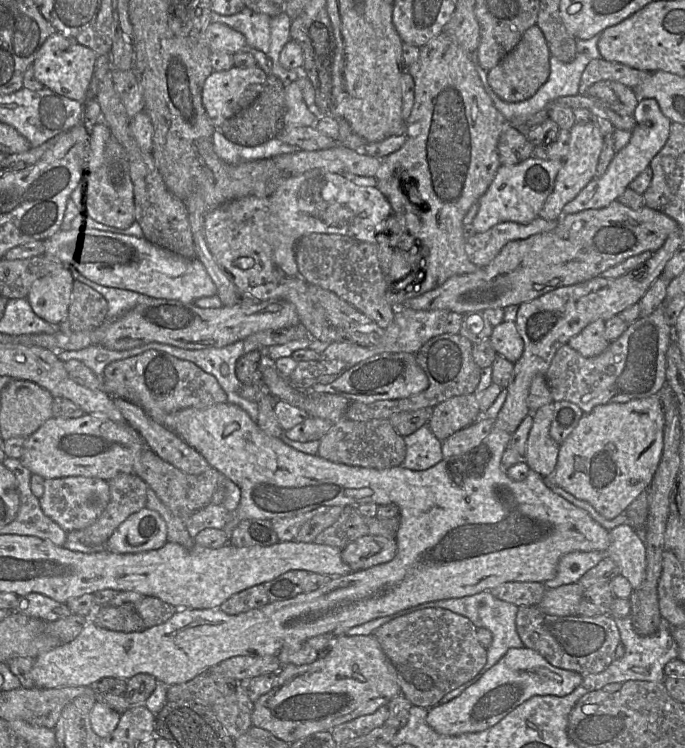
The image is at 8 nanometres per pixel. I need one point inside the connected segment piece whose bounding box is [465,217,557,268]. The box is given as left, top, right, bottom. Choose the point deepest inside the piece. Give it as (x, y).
(481, 249)

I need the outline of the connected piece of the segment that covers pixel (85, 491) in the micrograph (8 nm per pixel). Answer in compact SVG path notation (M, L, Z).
M68 476L44 480L44 492L39 498L43 513L66 532L82 530L94 523L110 501L108 481L86 476Z

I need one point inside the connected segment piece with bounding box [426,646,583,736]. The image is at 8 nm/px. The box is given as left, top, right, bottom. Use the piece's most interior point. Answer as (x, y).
(521, 673)

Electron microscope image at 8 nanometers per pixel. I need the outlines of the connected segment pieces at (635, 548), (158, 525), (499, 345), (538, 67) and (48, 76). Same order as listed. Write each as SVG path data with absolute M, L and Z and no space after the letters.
M623 524L611 529L609 536L610 545L605 556L615 561L633 589L638 589L646 576L646 545L638 530Z
M147 507L131 514L107 540L106 549L119 554L140 553L157 550L167 542L167 525L160 514Z
M503 321L493 327L490 342L498 355L512 363L519 360L524 351L524 341L515 322Z
M537 26L527 29L517 46L494 68L488 71L488 83L505 102L522 102L531 98L550 75L550 50L543 32Z
M54 33L43 43L32 65L36 79L44 87L69 99L85 102L97 58L98 55L90 48Z

